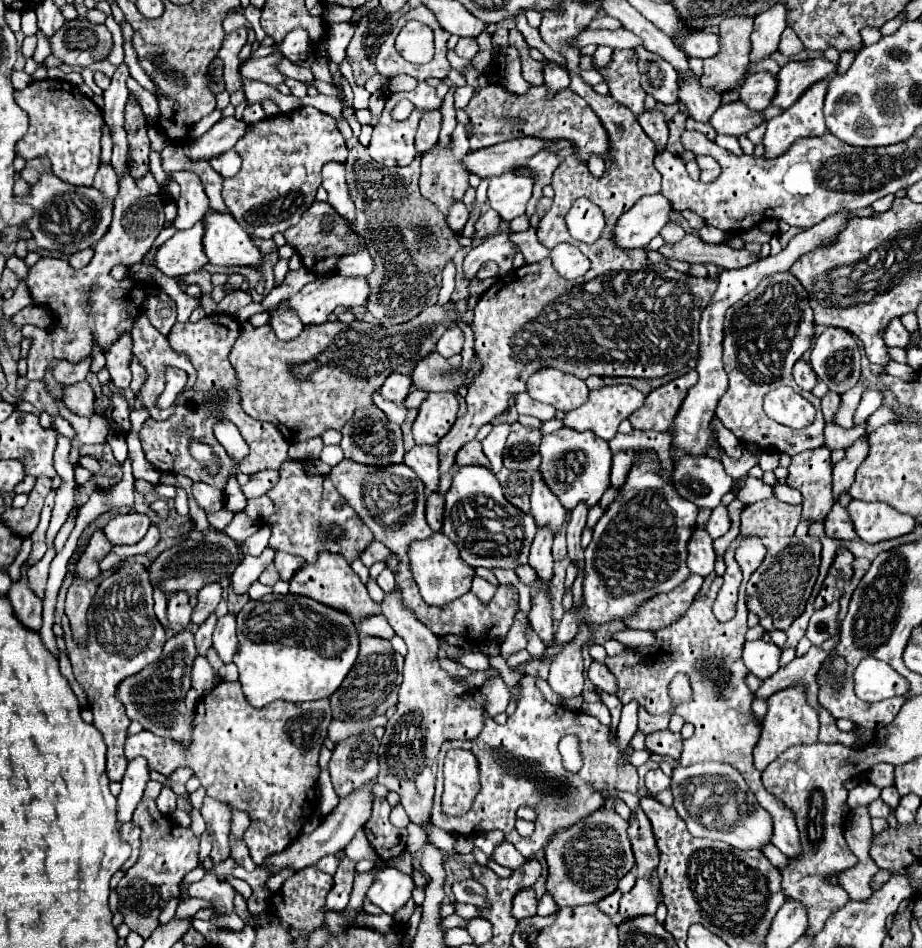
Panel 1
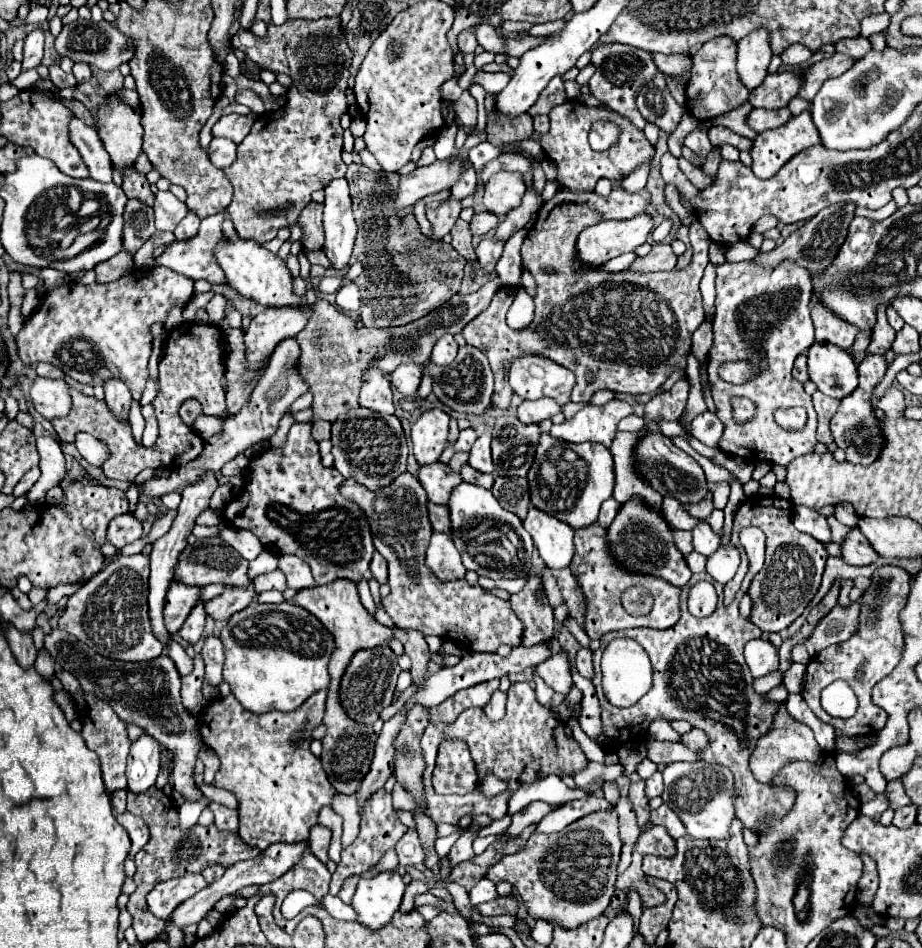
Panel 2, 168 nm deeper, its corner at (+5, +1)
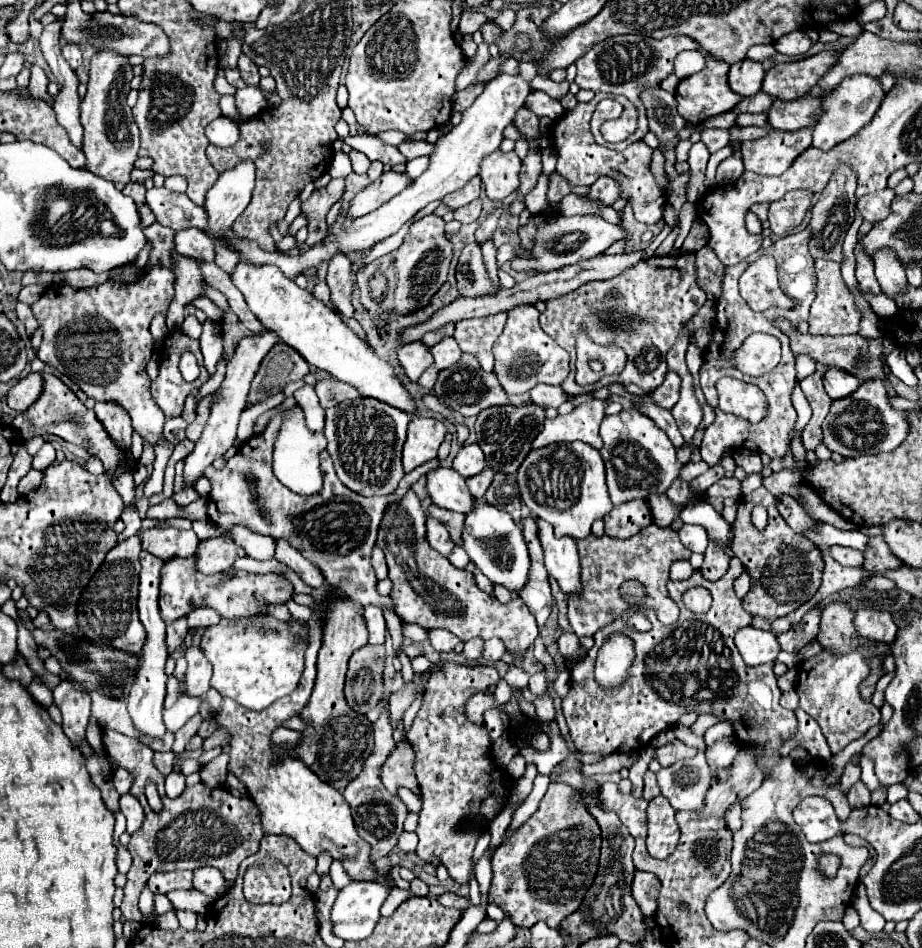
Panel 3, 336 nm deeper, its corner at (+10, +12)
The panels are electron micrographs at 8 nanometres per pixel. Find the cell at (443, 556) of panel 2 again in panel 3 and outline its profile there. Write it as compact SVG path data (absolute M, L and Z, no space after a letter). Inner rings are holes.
M428 518L428 542L434 550L438 550L442 556L450 556L450 552L454 550L454 540L450 538L446 526L442 526L438 520Z

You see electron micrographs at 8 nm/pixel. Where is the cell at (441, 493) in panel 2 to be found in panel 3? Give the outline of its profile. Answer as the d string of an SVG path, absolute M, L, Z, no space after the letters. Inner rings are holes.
M436 468L426 474L426 490L440 508L466 514L472 508L472 494L454 468Z

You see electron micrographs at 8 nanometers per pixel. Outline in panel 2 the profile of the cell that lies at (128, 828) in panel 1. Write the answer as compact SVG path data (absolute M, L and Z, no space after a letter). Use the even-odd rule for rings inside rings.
M129 811L117 815L117 821L129 831L129 837L131 837L131 853L129 855L133 857L149 841L149 827L141 817L131 815Z

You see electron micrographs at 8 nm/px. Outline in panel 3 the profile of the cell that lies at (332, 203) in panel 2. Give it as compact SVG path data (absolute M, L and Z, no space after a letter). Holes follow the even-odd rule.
M338 252L338 254L334 254L330 258L326 282L330 286L334 306L344 316L352 316L354 314L352 298L350 298L350 294L352 294L352 278L350 278L350 260L348 260L346 254Z

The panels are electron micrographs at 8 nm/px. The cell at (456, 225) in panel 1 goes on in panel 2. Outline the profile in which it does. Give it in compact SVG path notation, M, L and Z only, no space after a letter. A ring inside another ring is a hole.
M457 221L455 227L451 229L451 247L467 261L471 263L477 263L477 255L475 255L475 249L471 245L471 231L469 231L469 223L465 221Z

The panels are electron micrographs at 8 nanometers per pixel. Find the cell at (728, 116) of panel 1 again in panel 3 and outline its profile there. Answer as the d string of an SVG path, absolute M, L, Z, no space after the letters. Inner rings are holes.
M802 96L798 100L774 100L766 112L768 124L778 130L798 130L804 126L814 126L818 120L818 98Z

